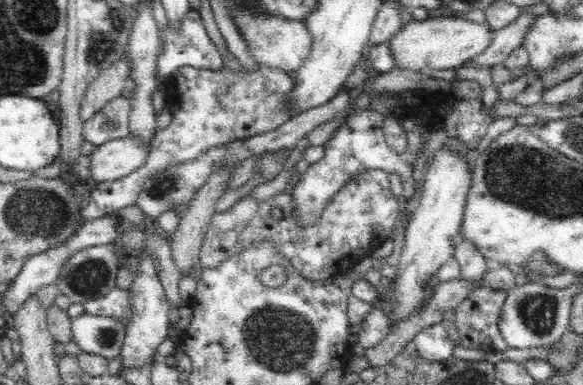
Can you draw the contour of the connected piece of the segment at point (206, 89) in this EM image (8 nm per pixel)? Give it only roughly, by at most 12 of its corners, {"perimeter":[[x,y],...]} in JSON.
{"perimeter":[[179,67],[146,164],[99,182],[75,222],[122,212],[143,183],[275,131],[293,74]]}

